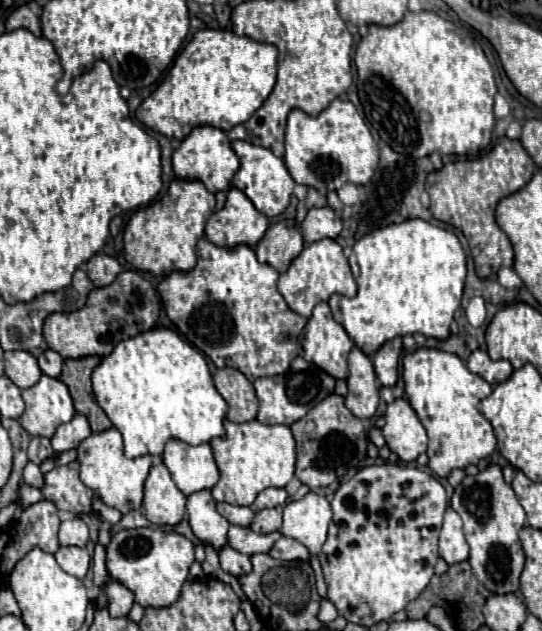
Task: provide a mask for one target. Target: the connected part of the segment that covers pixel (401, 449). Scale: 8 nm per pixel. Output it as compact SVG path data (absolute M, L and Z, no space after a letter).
M406 397L394 399L386 409L386 425L382 429L390 451L394 451L402 461L416 461L420 453L426 451L428 437L420 423L416 411Z

